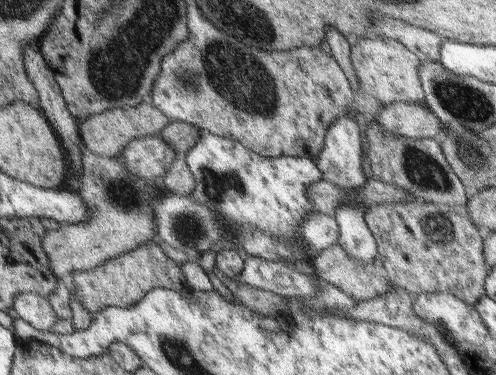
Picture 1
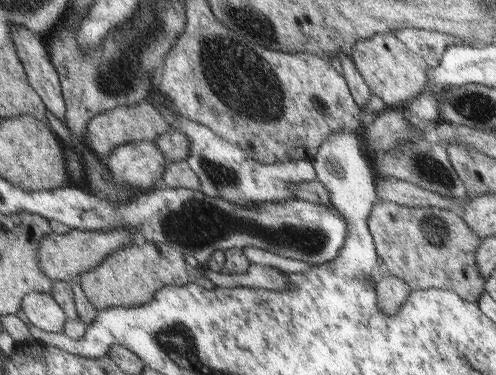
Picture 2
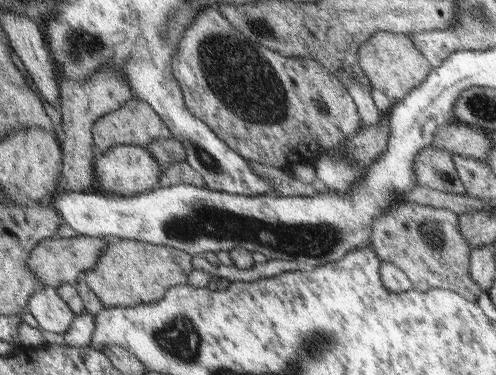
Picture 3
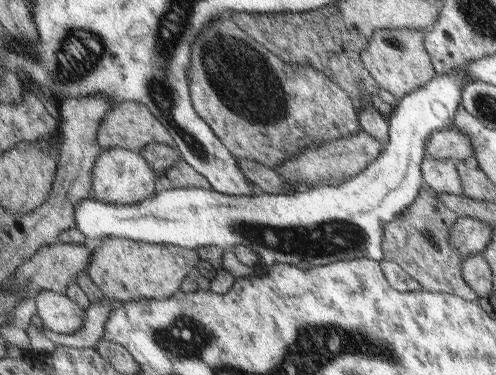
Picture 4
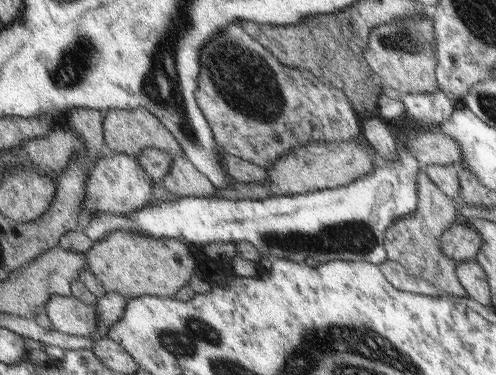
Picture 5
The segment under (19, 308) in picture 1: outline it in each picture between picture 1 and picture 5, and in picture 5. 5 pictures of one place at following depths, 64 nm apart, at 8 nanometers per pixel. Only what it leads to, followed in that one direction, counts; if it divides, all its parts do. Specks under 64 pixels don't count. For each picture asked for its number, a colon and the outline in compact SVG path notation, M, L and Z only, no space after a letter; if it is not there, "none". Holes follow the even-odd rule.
2: M31 294L23 300L21 312L25 314L27 322L37 326L43 332L51 334L61 334L63 324L65 324L65 312L63 308L55 302L51 294Z
3: M45 286L39 292L35 292L35 296L31 296L25 312L33 316L41 332L51 332L59 336L63 336L69 330L69 324L75 318L71 308L67 308L67 304L59 298L57 290Z
4: M43 290L33 296L35 300L35 314L41 320L43 332L55 334L73 334L83 324L83 310L69 300L65 294Z
5: M49 296L45 306L41 308L49 318L53 330L63 332L67 336L85 338L95 332L95 306L87 306L77 298L63 298L63 296Z

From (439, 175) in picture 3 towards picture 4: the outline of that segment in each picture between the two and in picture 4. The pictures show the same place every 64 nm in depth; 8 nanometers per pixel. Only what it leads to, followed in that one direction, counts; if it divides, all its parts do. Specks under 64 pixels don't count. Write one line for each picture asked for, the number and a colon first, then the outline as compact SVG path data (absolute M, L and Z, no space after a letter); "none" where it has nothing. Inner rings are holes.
4: M423 156L423 160L421 160L423 188L427 188L435 194L459 196L461 194L461 184L459 184L455 168L457 166L453 166L451 160L437 160L437 158Z

